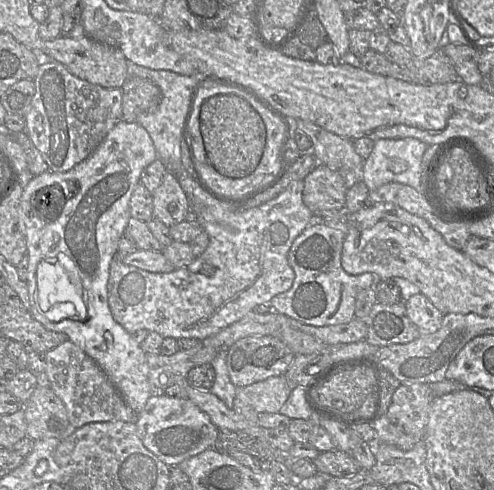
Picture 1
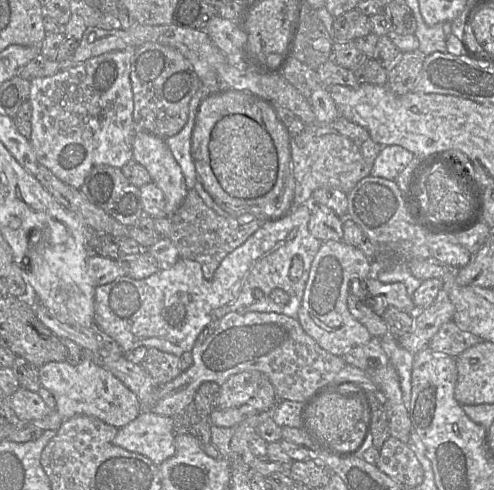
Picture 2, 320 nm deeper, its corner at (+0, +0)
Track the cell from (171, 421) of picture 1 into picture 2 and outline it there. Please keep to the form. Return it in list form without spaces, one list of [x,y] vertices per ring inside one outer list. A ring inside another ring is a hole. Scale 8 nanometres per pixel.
[[[142,411],[136,419],[118,429],[113,443],[130,452],[143,455],[159,466],[167,459],[174,456],[176,452],[174,421],[175,419],[173,417]]]

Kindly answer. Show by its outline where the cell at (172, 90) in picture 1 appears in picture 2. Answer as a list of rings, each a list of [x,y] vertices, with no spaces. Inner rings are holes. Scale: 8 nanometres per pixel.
[[[201,85],[189,103],[188,120],[185,126],[176,135],[165,139],[165,143],[182,170],[188,190],[194,189],[198,182],[191,155],[191,139],[198,108],[201,106],[202,95],[207,89],[209,88]]]

